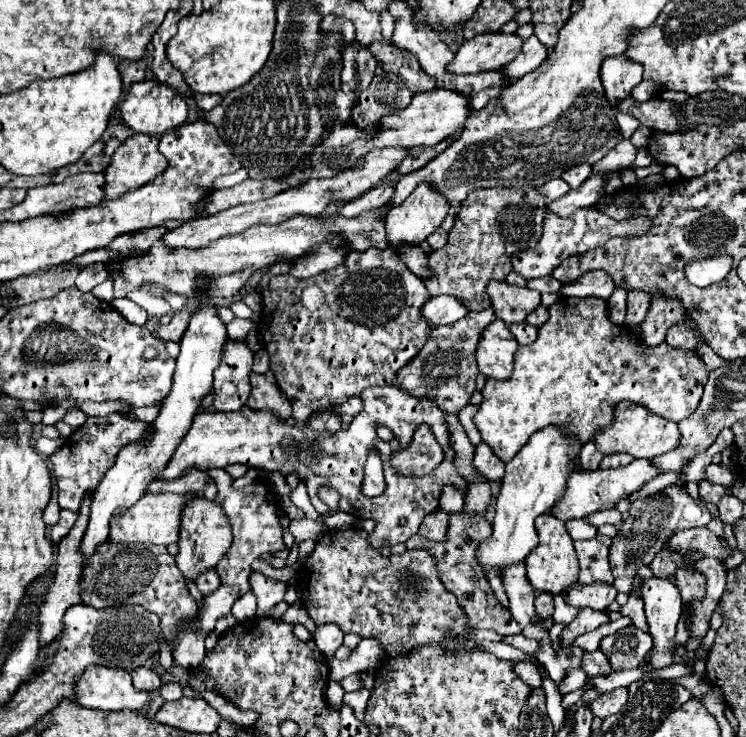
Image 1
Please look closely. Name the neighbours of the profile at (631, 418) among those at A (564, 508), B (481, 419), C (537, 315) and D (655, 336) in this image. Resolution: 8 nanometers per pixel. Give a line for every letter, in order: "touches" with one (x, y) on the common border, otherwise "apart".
A: touches (642, 458)
B: touches (639, 404)
C: apart
D: apart

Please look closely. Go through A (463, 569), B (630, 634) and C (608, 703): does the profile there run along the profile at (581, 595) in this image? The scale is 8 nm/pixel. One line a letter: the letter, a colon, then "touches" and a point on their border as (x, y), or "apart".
A: apart
B: apart
C: apart

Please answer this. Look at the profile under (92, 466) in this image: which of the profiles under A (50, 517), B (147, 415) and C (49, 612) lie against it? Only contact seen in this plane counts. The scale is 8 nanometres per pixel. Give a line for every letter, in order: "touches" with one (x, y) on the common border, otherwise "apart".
A: touches (58, 504)
B: touches (138, 419)
C: touches (83, 499)

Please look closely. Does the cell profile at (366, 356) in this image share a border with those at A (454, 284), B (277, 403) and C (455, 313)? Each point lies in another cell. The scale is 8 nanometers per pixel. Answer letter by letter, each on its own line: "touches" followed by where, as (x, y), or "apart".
A: touches (426, 288)
B: touches (282, 391)
C: touches (423, 313)

